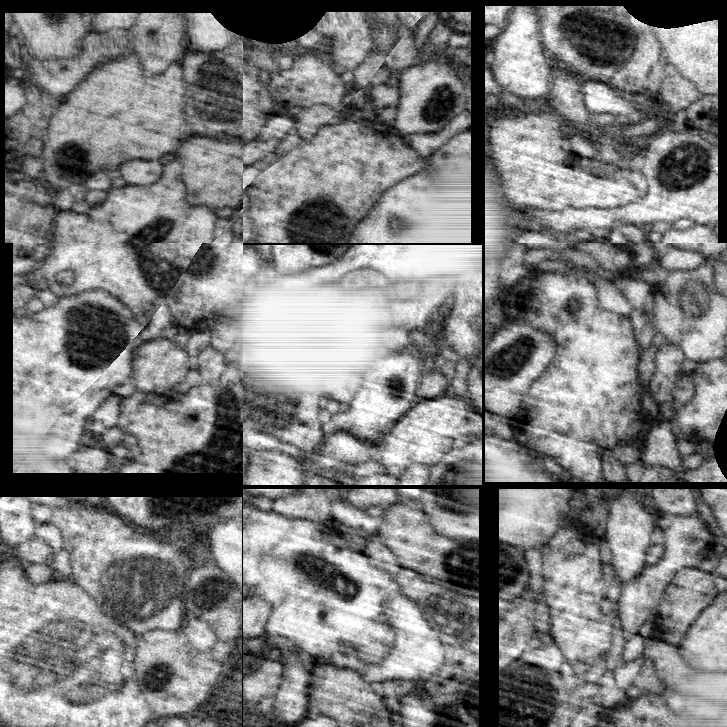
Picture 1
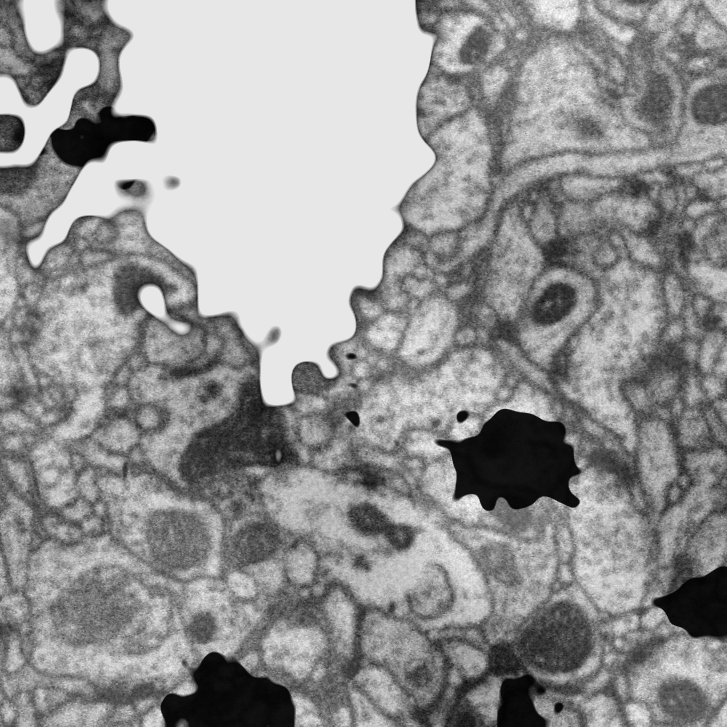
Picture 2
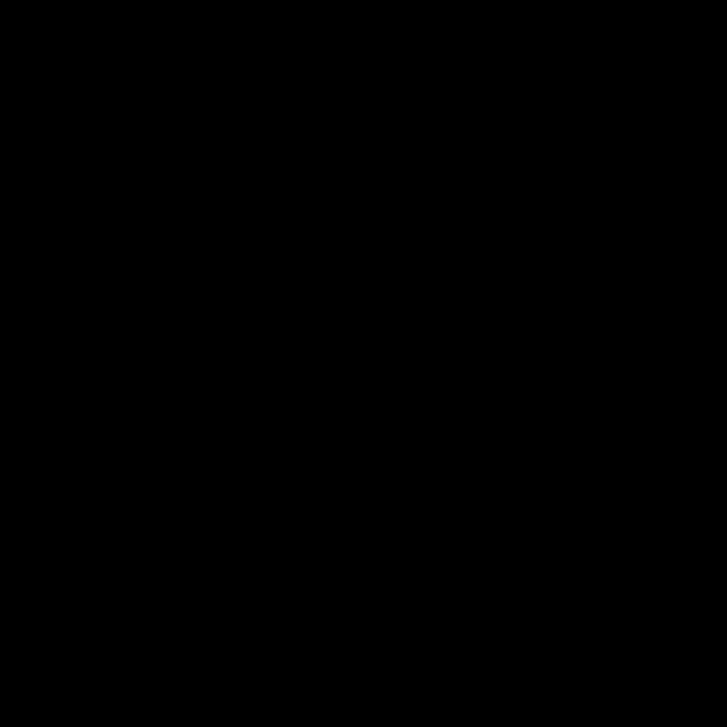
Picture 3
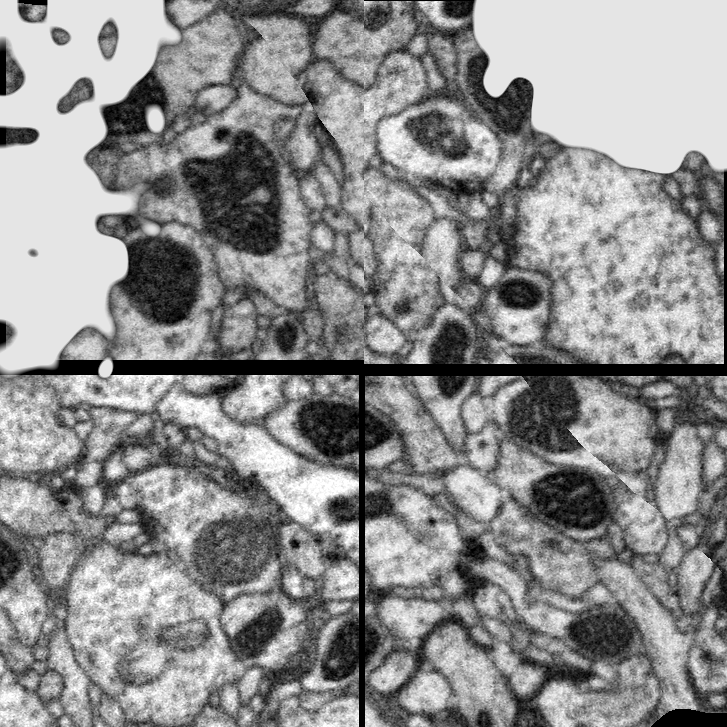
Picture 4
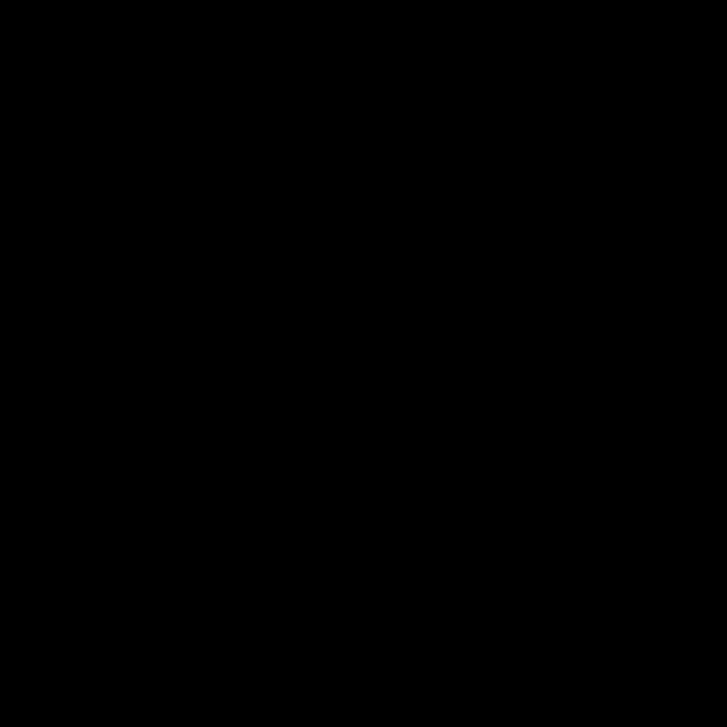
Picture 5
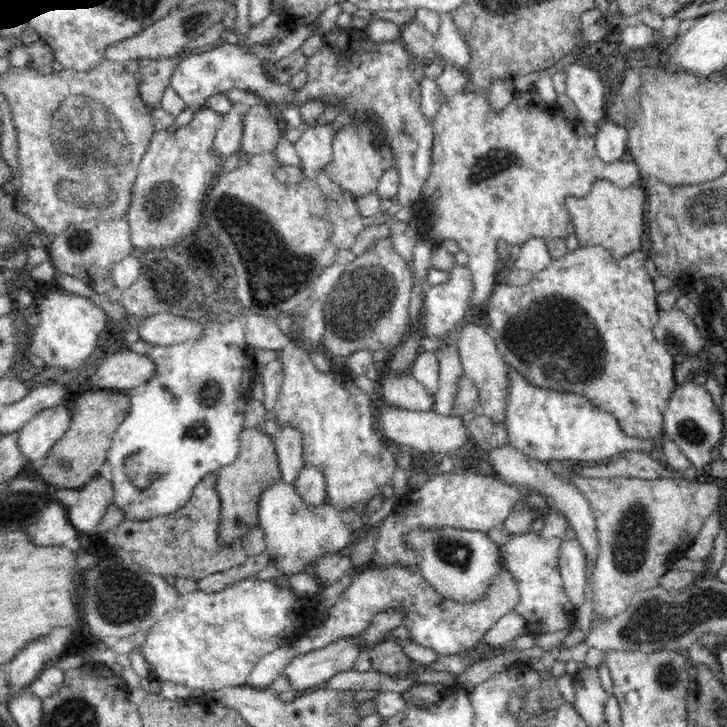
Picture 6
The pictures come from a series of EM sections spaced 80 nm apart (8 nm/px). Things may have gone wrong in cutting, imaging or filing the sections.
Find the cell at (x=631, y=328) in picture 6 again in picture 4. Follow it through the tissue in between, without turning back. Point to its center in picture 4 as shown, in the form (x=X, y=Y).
(x=352, y=117)

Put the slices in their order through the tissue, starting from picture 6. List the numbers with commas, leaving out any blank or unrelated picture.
6, 2, 1, 4

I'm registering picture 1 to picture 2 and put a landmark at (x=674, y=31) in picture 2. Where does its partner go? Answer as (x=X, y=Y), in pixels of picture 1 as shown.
(x=643, y=93)

